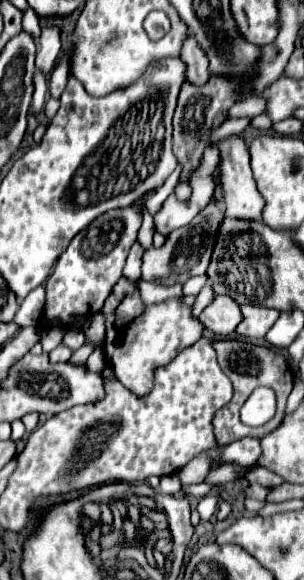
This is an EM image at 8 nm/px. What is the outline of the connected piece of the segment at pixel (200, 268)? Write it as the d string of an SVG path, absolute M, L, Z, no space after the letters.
M210 203L190 225L184 225L176 231L172 231L162 247L150 247L144 251L142 257L142 281L156 281L162 285L176 285L186 283L190 277L204 275L208 269L208 257L212 255L212 247L204 247L204 241L216 235L216 225L220 225L220 217L224 217L224 211Z

